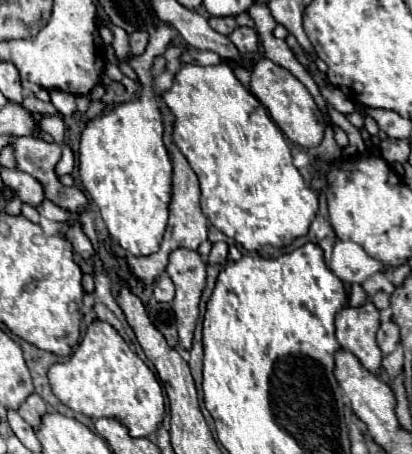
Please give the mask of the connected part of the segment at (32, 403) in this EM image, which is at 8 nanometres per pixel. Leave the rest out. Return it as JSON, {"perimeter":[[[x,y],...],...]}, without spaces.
{"perimeter":[[[32,395],[24,405],[22,405],[22,409],[18,409],[18,413],[20,413],[20,417],[24,419],[24,421],[28,421],[32,427],[40,427],[40,419],[42,419],[42,415],[48,411],[48,405],[44,403],[44,399],[40,399],[40,395]]]}

